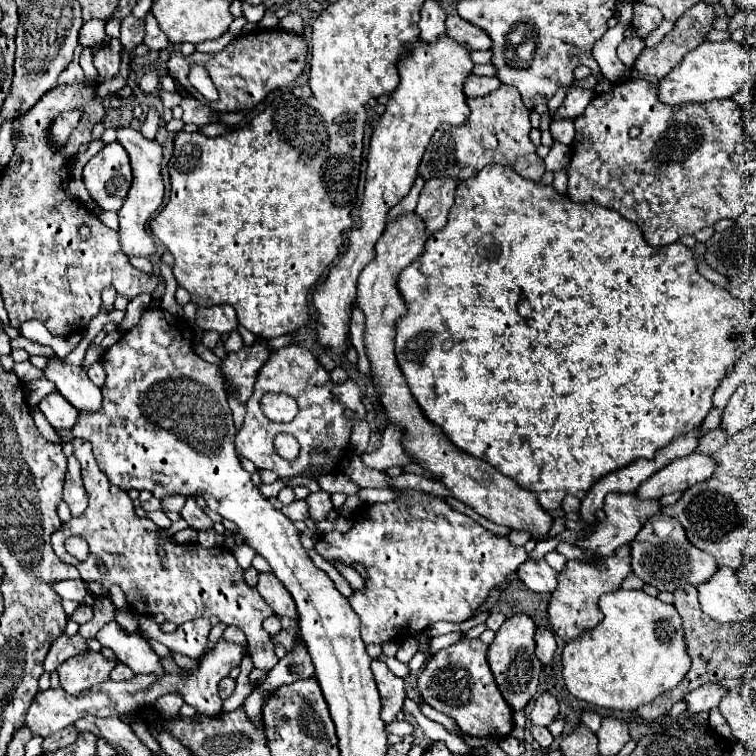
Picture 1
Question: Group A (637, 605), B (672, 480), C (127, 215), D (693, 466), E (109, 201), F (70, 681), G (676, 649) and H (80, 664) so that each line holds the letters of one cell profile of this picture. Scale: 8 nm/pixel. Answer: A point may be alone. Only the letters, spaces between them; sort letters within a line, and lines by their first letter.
A G
B D
C
E
F H

